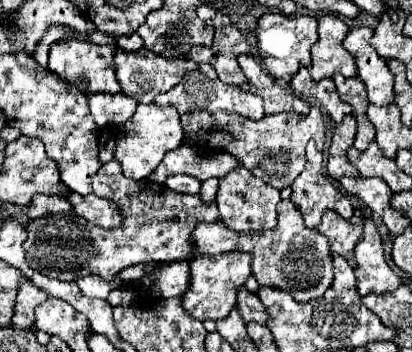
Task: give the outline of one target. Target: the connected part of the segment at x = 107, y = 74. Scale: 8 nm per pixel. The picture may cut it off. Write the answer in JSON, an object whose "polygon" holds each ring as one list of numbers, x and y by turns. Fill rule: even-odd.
{"polygon":[[64,39,50,45,48,67,84,93,118,93,120,85,114,75,114,53,114,45,94,45,86,39]]}

